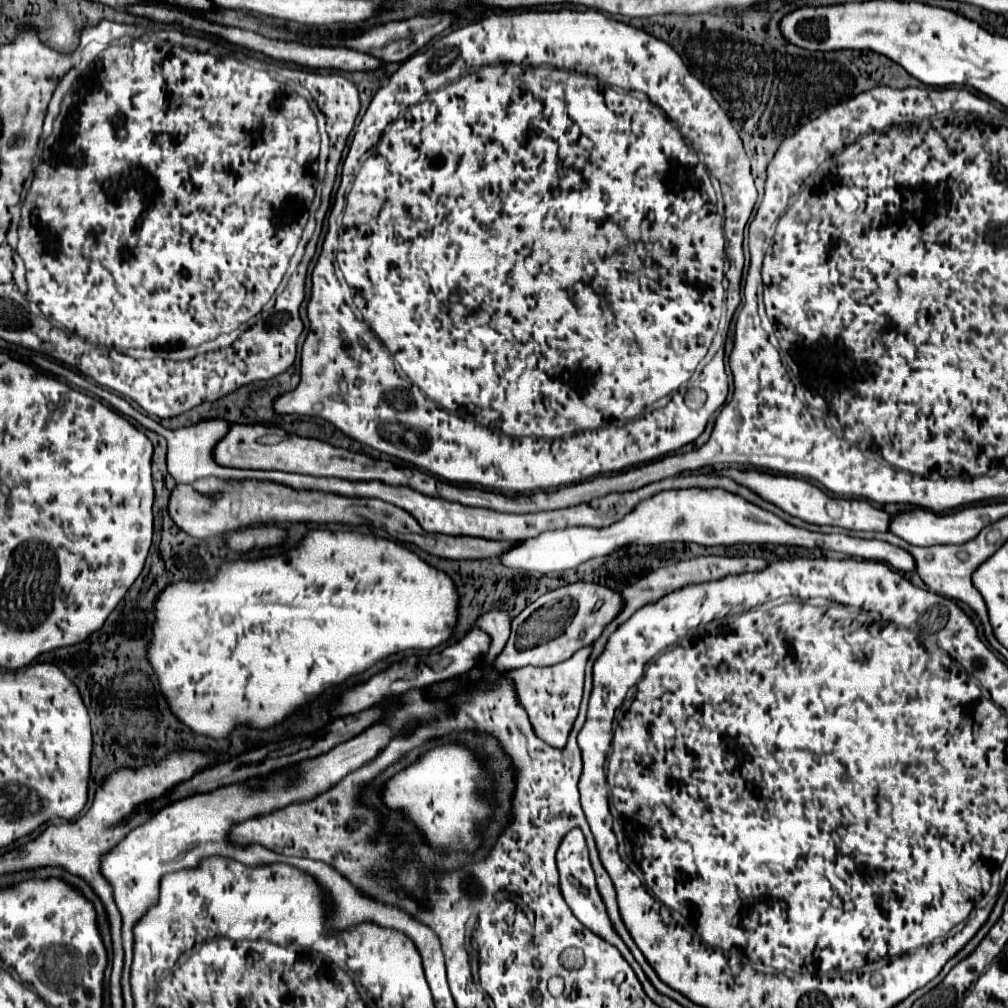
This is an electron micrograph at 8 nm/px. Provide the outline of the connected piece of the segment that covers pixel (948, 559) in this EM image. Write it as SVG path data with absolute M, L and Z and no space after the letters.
M865 533L863 537L867 537L867 539L883 539L883 541L893 543L893 545L897 545L897 547L905 545L905 551L911 553L911 555L915 557L917 573L919 573L919 577L923 579L923 583L925 583L931 591L935 591L935 593L939 593L939 595L945 595L945 597L949 597L949 599L955 599L955 601L963 601L963 603L967 603L967 605L979 615L983 627L987 629L987 637L991 637L991 635L989 635L989 633L991 633L991 627L989 627L989 619L987 619L987 607L985 607L983 597L979 595L979 591L977 591L977 589L973 587L973 583L971 583L971 573L973 573L973 571L975 571L975 569L977 569L977 567L989 557L989 555L993 555L993 553L1001 547L1003 541L989 543L987 537L985 537L985 533L981 533L979 537L975 537L975 539L971 539L971 541L963 543L963 545L915 547L915 545L909 545L907 541L899 539L899 537L893 535L893 533Z

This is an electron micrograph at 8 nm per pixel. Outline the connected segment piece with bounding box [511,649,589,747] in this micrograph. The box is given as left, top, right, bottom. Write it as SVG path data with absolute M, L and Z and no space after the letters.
M581 649L563 663L551 667L521 667L511 673L511 677L517 681L521 703L525 705L531 723L537 729L537 735L543 741L549 741L549 745L553 747L563 747L567 743L567 735L579 713L579 703L583 695L583 671L587 657L589 649Z

